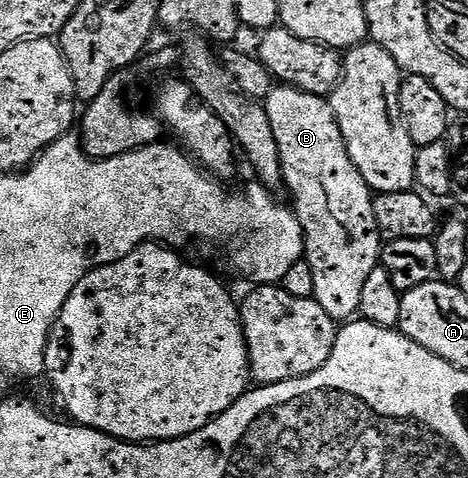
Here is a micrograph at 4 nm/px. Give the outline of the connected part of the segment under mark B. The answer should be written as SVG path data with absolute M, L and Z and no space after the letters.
M275 86L265 97L265 107L281 158L283 184L291 191L290 203L301 222L305 259L309 270L313 270L313 299L319 303L321 310L325 310L325 314L329 314L329 318L336 322L350 321L361 306L361 290L369 274L373 274L373 270L381 264L381 237L373 218L373 193L365 178L361 178L357 166L353 166L345 138L337 126L337 118L324 97L296 88Z

